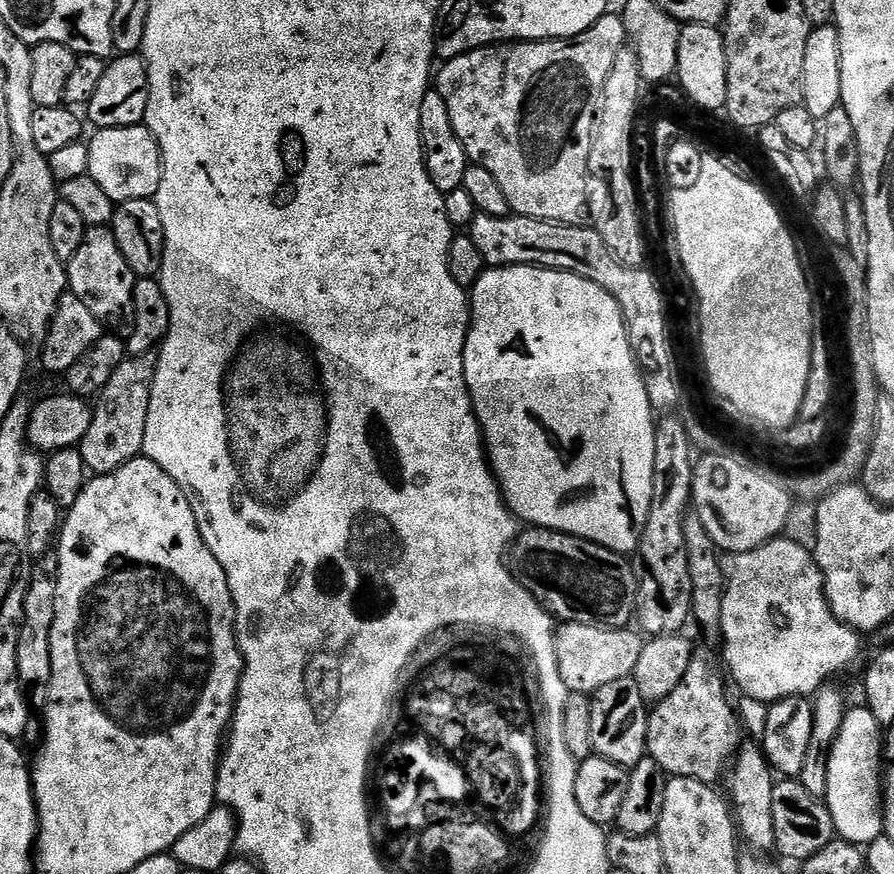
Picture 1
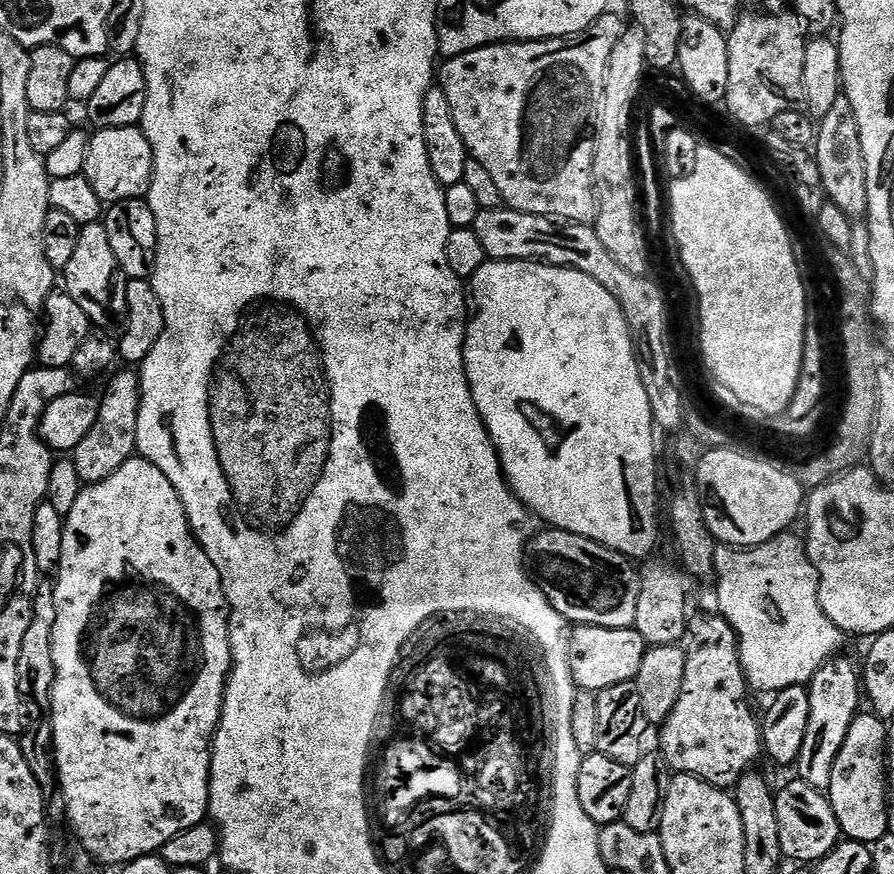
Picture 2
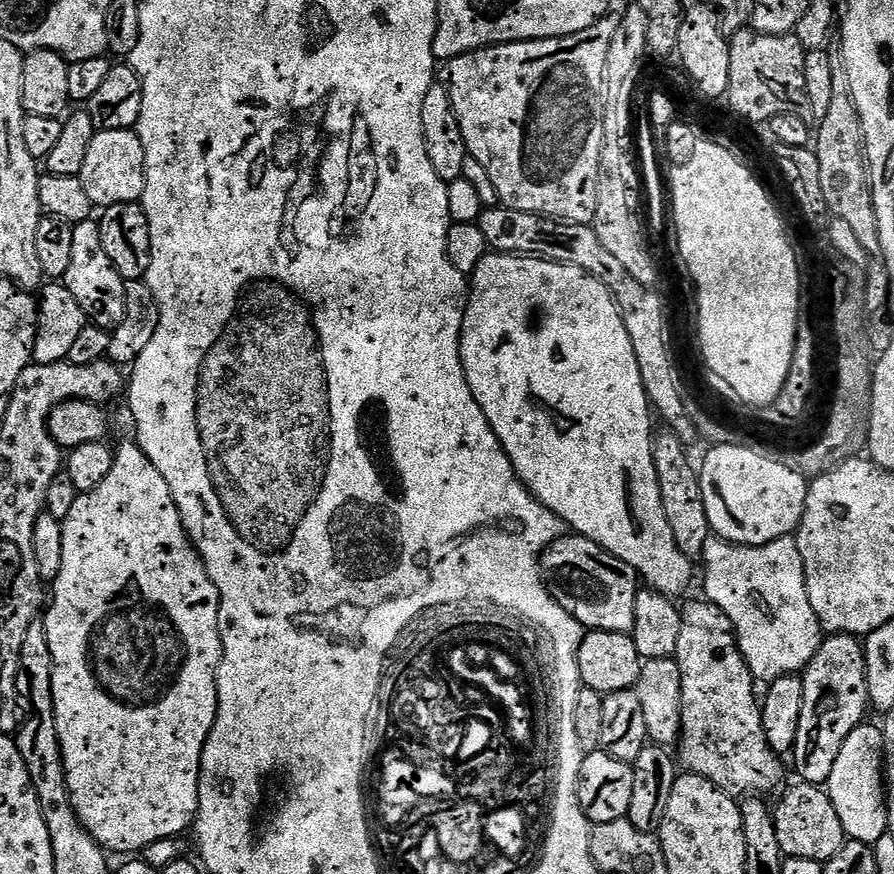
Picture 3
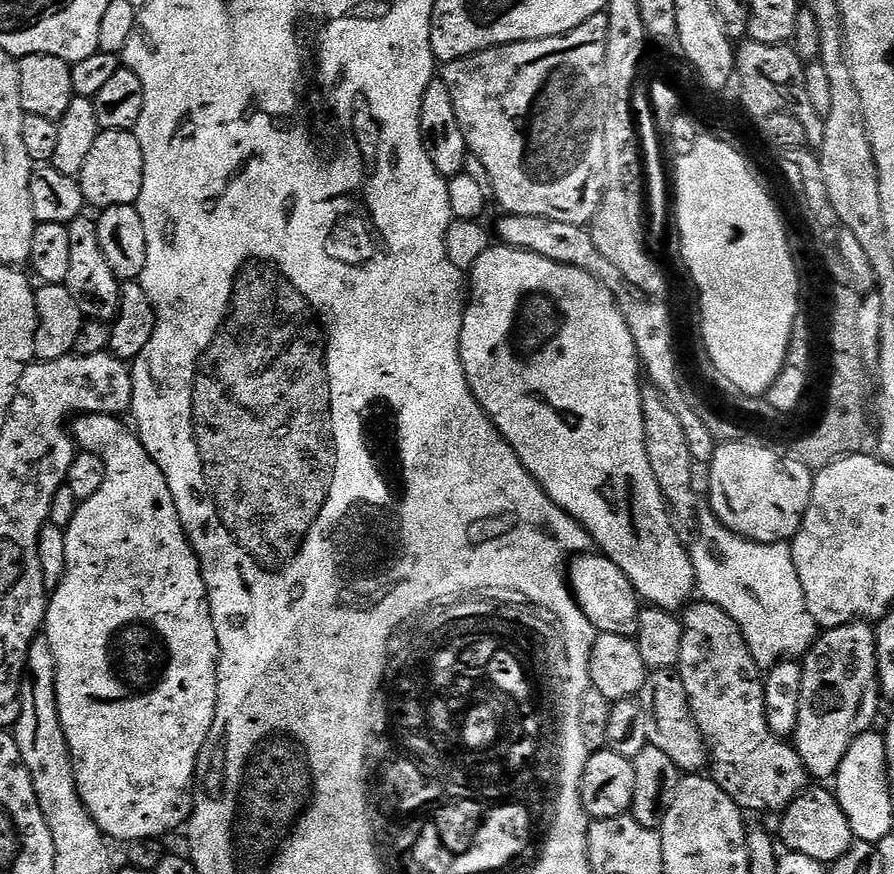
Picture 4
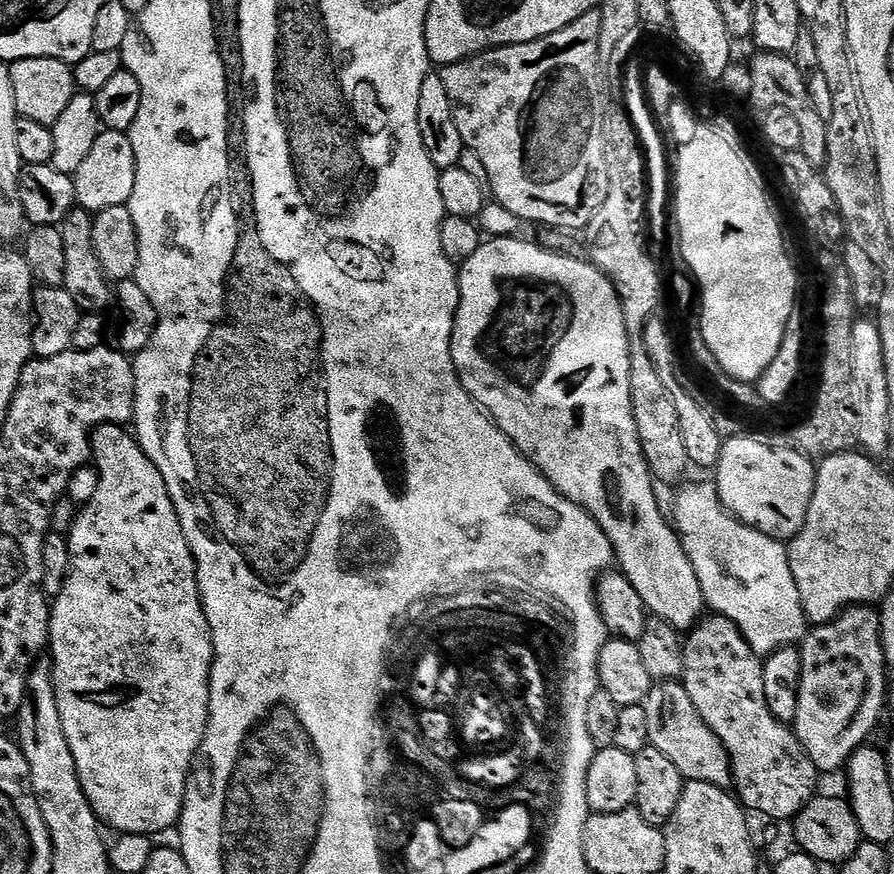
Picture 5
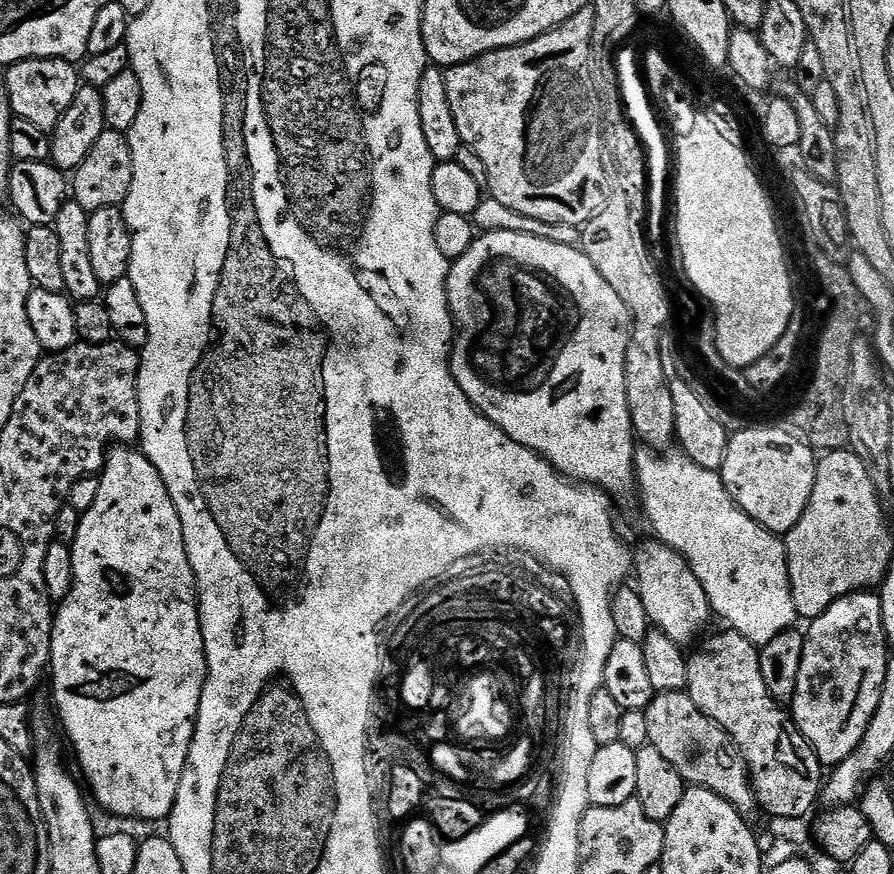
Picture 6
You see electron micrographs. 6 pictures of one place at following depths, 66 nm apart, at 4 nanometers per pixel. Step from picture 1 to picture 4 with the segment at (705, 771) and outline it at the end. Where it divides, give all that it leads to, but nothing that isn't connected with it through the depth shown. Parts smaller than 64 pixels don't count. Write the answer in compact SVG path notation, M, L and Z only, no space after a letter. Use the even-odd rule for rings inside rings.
M700 598L683 609L682 623L682 658L678 671L682 686L686 686L690 719L696 723L696 729L700 731L701 741L710 757L711 779L745 813L783 813L790 802L794 802L794 798L809 787L810 777L795 747L787 739L774 735L770 726L766 726L762 670L754 662L738 622L734 622L726 610Z

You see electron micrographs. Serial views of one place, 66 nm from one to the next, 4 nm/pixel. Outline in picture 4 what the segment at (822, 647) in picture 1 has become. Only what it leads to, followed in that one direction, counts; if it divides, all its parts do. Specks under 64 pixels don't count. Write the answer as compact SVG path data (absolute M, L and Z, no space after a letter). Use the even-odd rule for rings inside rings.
M704 510L699 513L698 525L700 529L696 532L696 541L690 544L690 555L692 565L694 566L694 574L696 575L696 587L699 595L703 599L708 600L714 606L718 606L722 610L726 610L726 614L730 614L730 618L734 618L734 622L738 622L738 626L742 630L742 634L748 643L750 654L754 658L754 662L761 670L767 670L776 665L780 660L791 660L800 658L811 648L812 643L816 641L818 629L814 618L810 614L810 610L806 606L806 594L802 594L802 582L798 582L798 570L794 566L794 558L792 557L791 547L787 543L783 544L759 544L753 540L748 540L745 536L739 536L731 532L726 526L722 526L722 522L712 515L711 511Z

